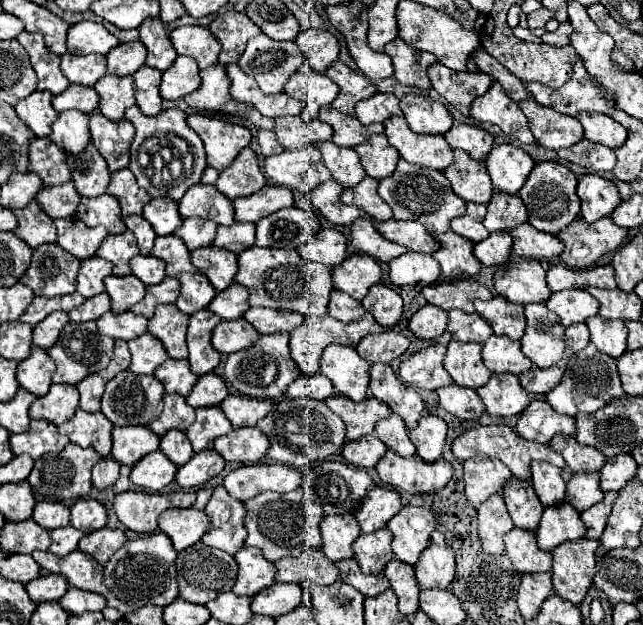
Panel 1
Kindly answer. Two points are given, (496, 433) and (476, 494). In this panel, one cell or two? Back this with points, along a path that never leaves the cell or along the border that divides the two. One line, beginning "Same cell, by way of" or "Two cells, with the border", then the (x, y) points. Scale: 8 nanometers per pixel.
Two cells, with the border (462, 463), (465, 463), (467, 460), (478, 457), (496, 458), (497, 460), (503, 462), (505, 466), (507, 466), (507, 468), (511, 471), (512, 477)

